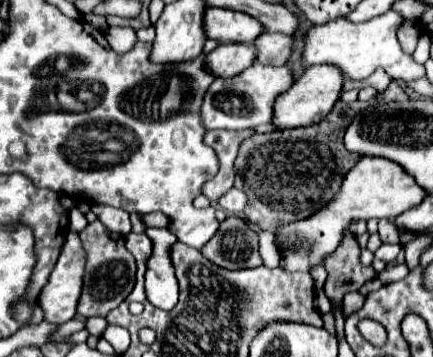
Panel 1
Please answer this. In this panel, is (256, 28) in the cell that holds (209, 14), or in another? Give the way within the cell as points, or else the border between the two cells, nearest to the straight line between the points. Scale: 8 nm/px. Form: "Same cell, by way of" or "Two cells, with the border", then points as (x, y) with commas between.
Same cell, by way of (209, 15)

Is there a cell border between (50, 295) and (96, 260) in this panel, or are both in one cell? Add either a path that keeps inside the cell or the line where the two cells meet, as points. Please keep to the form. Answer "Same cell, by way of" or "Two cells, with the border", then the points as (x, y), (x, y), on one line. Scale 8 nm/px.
Two cells, with the border (77, 316), (77, 306), (80, 298), (80, 291), (82, 288), (82, 275), (84, 272), (84, 263), (86, 258), (86, 252), (83, 250), (78, 233)

